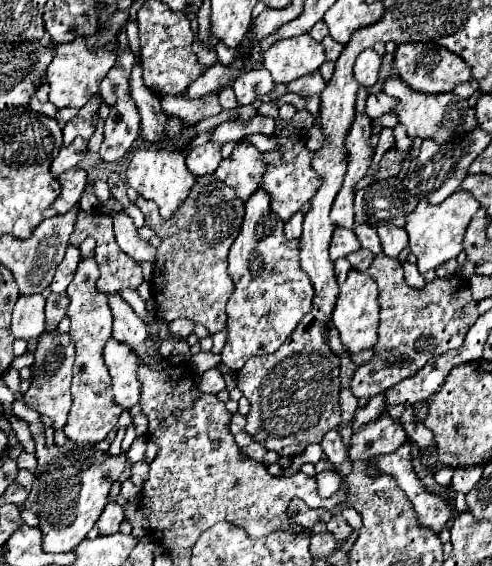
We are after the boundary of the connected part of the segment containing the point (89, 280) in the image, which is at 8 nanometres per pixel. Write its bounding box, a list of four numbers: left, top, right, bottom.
[63,253,121,443]

